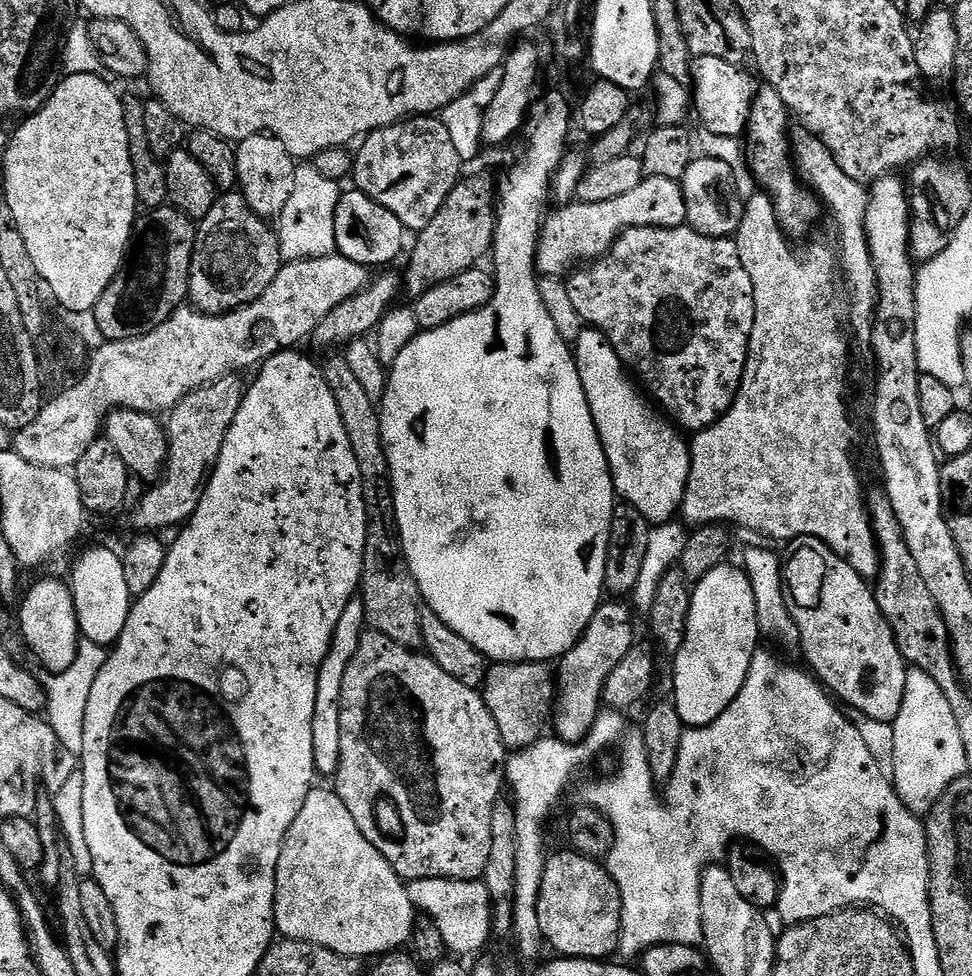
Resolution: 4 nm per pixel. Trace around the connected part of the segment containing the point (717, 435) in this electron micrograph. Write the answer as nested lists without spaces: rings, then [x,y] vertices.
[[[767,194],[759,195],[747,197],[742,222],[734,237],[738,258],[742,258],[742,266],[746,274],[750,274],[750,283],[754,286],[754,330],[750,334],[746,370],[742,374],[738,394],[726,415],[717,424],[711,424],[691,437],[690,478],[686,482],[686,494],[680,503],[680,512],[692,526],[737,524],[740,528],[749,528],[752,532],[761,532],[772,540],[783,542],[797,540],[800,536],[818,538],[860,576],[872,582],[880,570],[880,552],[876,549],[876,535],[872,532],[872,518],[868,514],[866,488],[860,485],[860,472],[852,457],[852,420],[848,417],[848,404],[844,401],[848,396],[848,340],[844,337],[844,300],[840,297],[840,280],[836,277],[836,256],[824,244],[812,244],[804,253],[795,252],[792,249],[793,241],[780,227],[772,199]]]

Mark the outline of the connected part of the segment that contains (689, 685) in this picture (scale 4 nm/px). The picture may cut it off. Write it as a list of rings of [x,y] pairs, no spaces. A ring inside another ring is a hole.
[[[731,562],[722,563],[694,584],[686,638],[676,651],[676,665],[672,668],[672,688],[676,691],[674,703],[685,726],[701,728],[714,722],[714,718],[718,718],[722,710],[726,710],[726,706],[738,698],[738,690],[742,690],[746,674],[750,674],[750,662],[761,644],[758,610],[754,606],[754,586],[750,586],[750,578],[743,567],[736,565],[735,568]]]

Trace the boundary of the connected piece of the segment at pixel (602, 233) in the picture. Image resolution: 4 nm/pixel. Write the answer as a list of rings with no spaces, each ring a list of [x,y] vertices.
[[[649,176],[635,190],[610,198],[610,202],[564,202],[547,213],[540,225],[540,241],[536,247],[536,266],[541,277],[567,277],[573,270],[604,256],[610,246],[631,228],[685,227],[686,198],[679,180]]]

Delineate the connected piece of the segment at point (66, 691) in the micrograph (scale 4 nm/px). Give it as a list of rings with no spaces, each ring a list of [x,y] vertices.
[[[81,639],[77,646],[77,654],[74,662],[61,673],[51,673],[43,677],[42,683],[47,700],[46,719],[54,730],[56,743],[67,752],[73,754],[82,753],[82,738],[86,726],[86,702],[90,702],[90,690],[94,690],[94,682],[102,666],[106,666],[109,649],[92,642]]]

